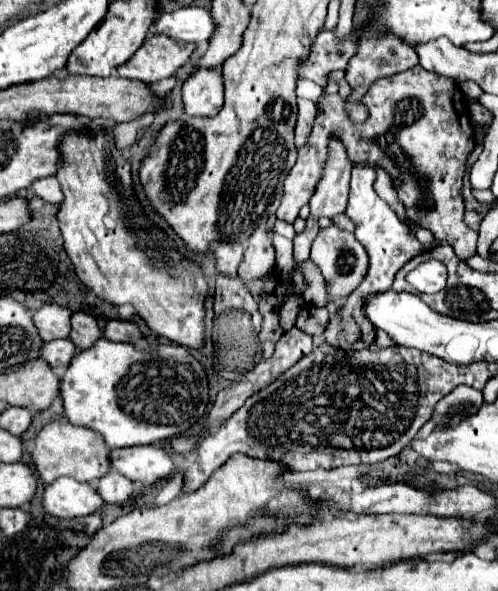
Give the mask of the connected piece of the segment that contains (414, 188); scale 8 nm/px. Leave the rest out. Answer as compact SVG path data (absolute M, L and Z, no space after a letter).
M421 66L389 78L379 78L363 98L369 108L369 118L363 124L350 124L345 112L346 98L338 93L322 94L319 102L323 112L315 118L307 144L299 148L299 158L285 178L285 192L277 208L277 218L293 222L301 206L309 202L327 160L329 134L339 132L351 162L379 164L391 178L399 176L403 180L399 200L411 222L431 230L439 244L453 246L457 258L469 260L475 256L477 232L463 222L465 204L461 196L465 162L475 140L473 126L467 120L469 112L465 110L463 94L453 78L427 72Z

